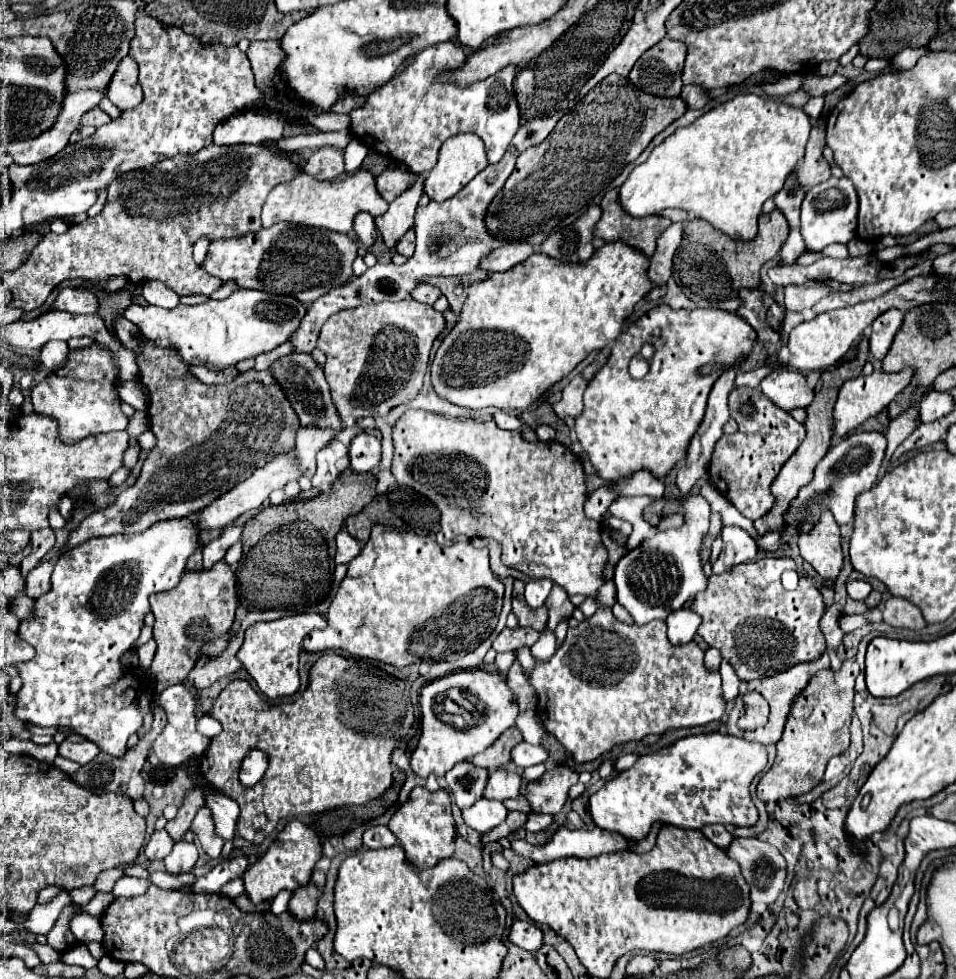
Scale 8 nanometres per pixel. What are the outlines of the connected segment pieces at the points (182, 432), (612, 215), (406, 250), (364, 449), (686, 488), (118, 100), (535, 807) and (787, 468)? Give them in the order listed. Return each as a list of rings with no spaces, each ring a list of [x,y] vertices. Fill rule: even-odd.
[[[141,337],[143,355],[137,357],[141,383],[149,389],[149,421],[151,431],[157,437],[157,445],[151,449],[149,457],[143,463],[141,475],[133,487],[119,493],[115,505],[105,511],[97,511],[87,515],[77,529],[73,529],[67,537],[67,543],[57,551],[61,557],[65,551],[75,549],[77,545],[93,539],[107,537],[115,533],[141,533],[149,529],[157,521],[187,517],[205,505],[209,505],[215,497],[233,489],[239,481],[253,475],[255,469],[267,465],[277,455],[289,453],[295,449],[295,435],[299,425],[299,417],[291,407],[285,391],[277,383],[271,371],[245,371],[233,383],[227,385],[203,385],[195,377],[189,375],[189,367],[177,361],[177,353],[173,349],[157,349],[153,343]]]
[[[617,189],[605,193],[601,201],[603,215],[595,225],[595,237],[603,241],[623,241],[625,245],[641,251],[645,257],[651,257],[655,251],[657,237],[667,229],[669,219],[665,217],[629,217],[617,201]]]
[[[411,229],[411,231],[405,233],[405,237],[397,243],[397,253],[405,255],[405,257],[411,257],[411,255],[413,255],[413,249],[415,249],[415,231]]]
[[[359,433],[349,447],[351,469],[357,473],[371,471],[381,459],[381,441],[371,433]]]
[[[737,365],[729,367],[713,385],[711,393],[709,393],[709,401],[707,401],[707,411],[705,411],[705,417],[695,433],[695,437],[691,439],[689,443],[689,449],[687,449],[687,461],[685,465],[679,469],[677,473],[677,487],[679,487],[679,493],[685,495],[691,491],[691,487],[707,473],[709,469],[709,459],[711,459],[711,453],[713,453],[713,447],[715,443],[719,441],[719,437],[723,435],[723,425],[729,421],[729,409],[727,409],[727,395],[729,391],[733,389],[733,381],[735,381],[735,373],[737,373]]]
[[[129,55],[119,63],[107,87],[107,97],[119,109],[133,109],[143,101],[143,91],[137,81],[137,63]]]
[[[557,767],[551,773],[545,773],[539,783],[529,783],[525,787],[525,797],[531,805],[531,813],[557,815],[565,801],[569,789],[577,783],[579,773],[571,767]]]
[[[867,337],[861,339],[861,347],[855,355],[855,359],[849,359],[845,365],[839,365],[835,369],[827,369],[821,373],[817,385],[815,385],[815,399],[813,403],[807,407],[807,419],[805,419],[805,429],[807,429],[807,435],[803,439],[803,443],[797,447],[797,451],[789,457],[789,461],[783,465],[781,473],[777,475],[777,481],[773,481],[771,485],[771,493],[775,495],[775,505],[773,509],[761,517],[759,521],[755,521],[755,527],[759,533],[765,533],[765,531],[779,531],[783,527],[783,513],[787,511],[787,505],[789,501],[797,495],[799,487],[807,485],[811,479],[813,479],[813,469],[817,465],[817,461],[829,451],[831,447],[831,439],[833,439],[833,407],[835,407],[835,401],[837,401],[837,393],[841,389],[841,385],[851,379],[851,377],[857,377],[859,371],[857,367],[863,367],[867,361]],[[851,373],[857,373],[857,375],[851,375]]]

